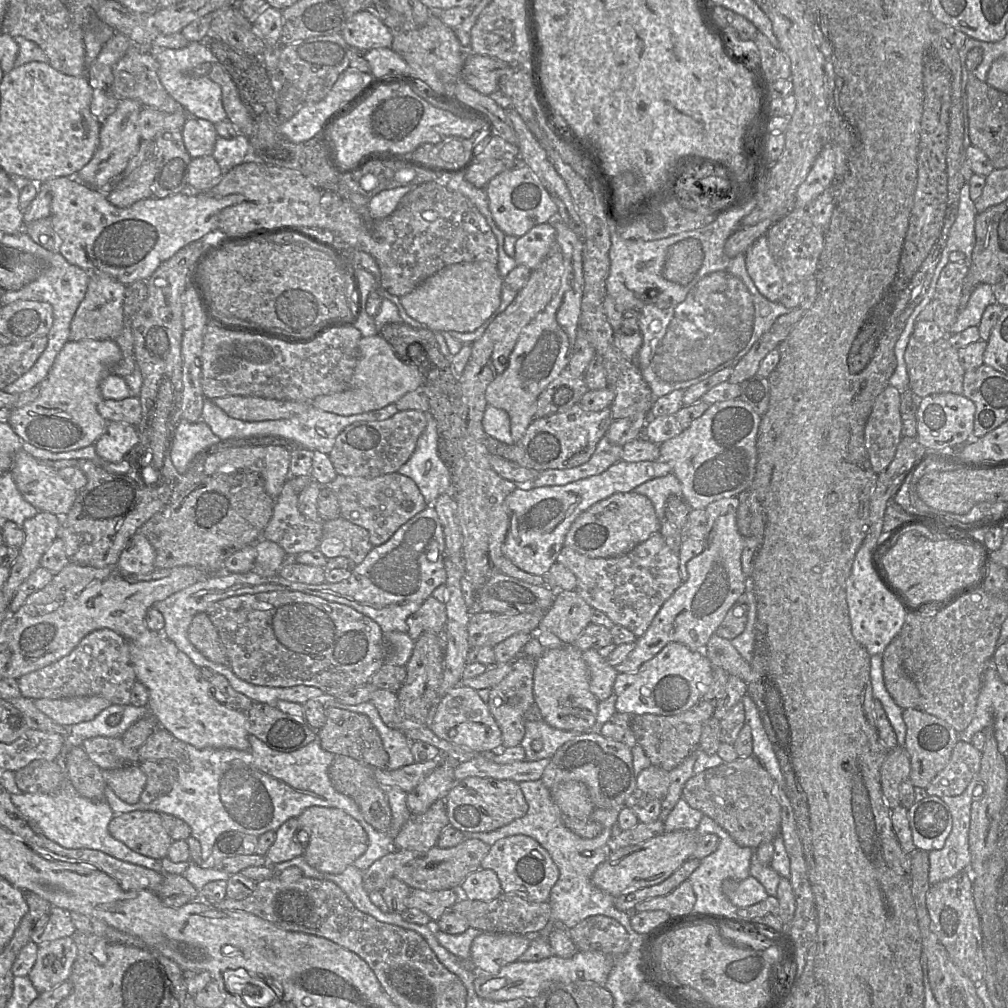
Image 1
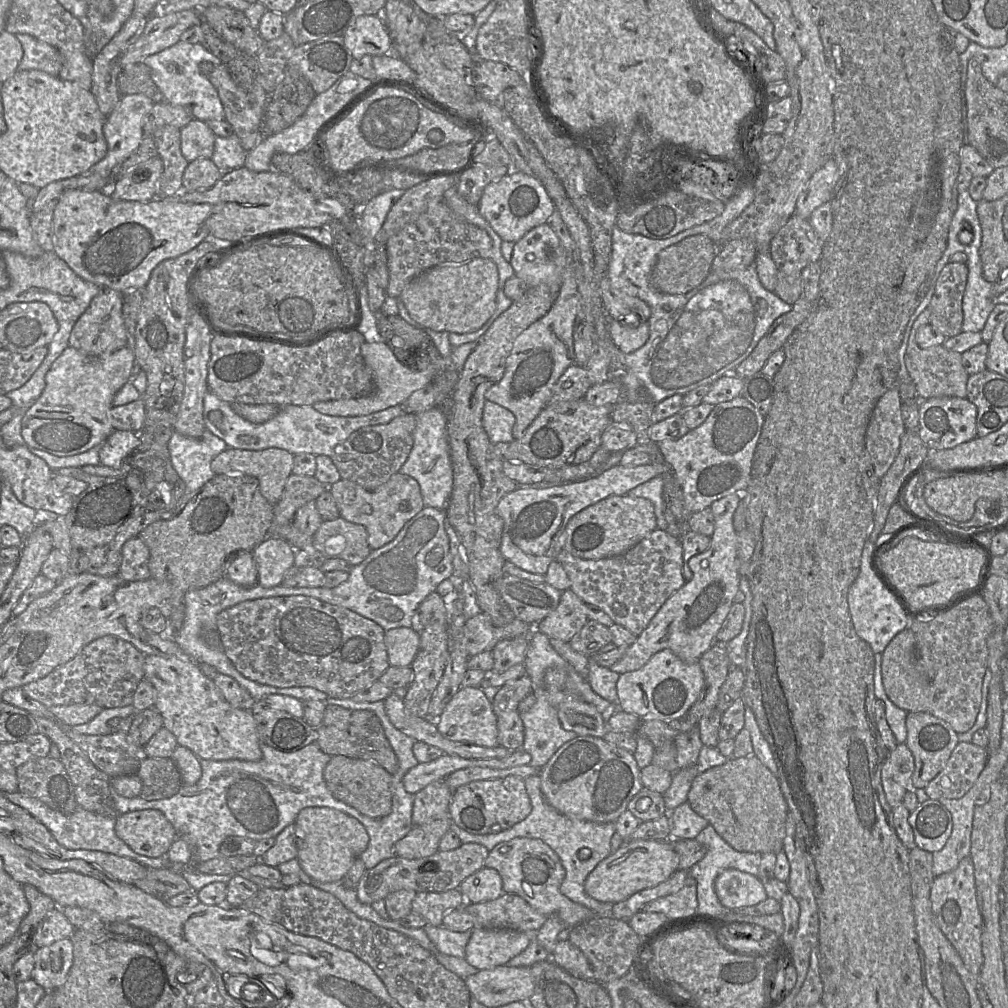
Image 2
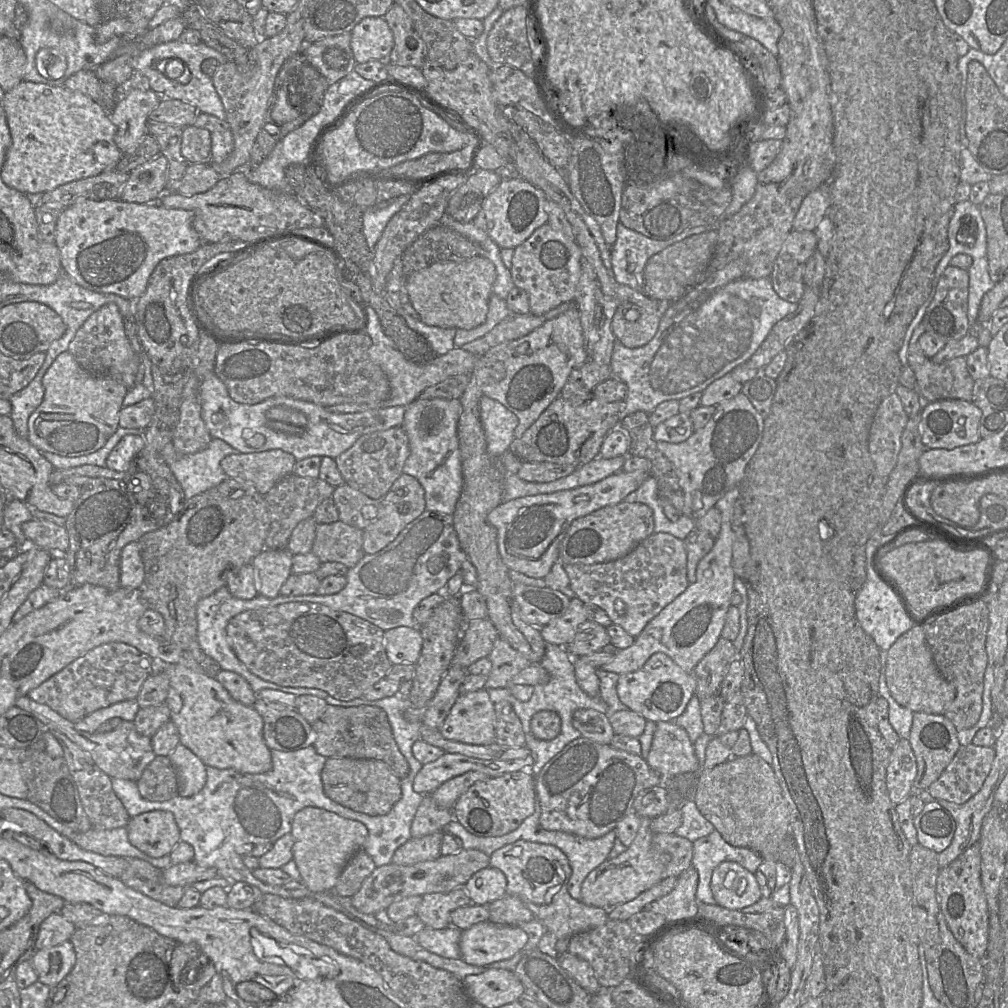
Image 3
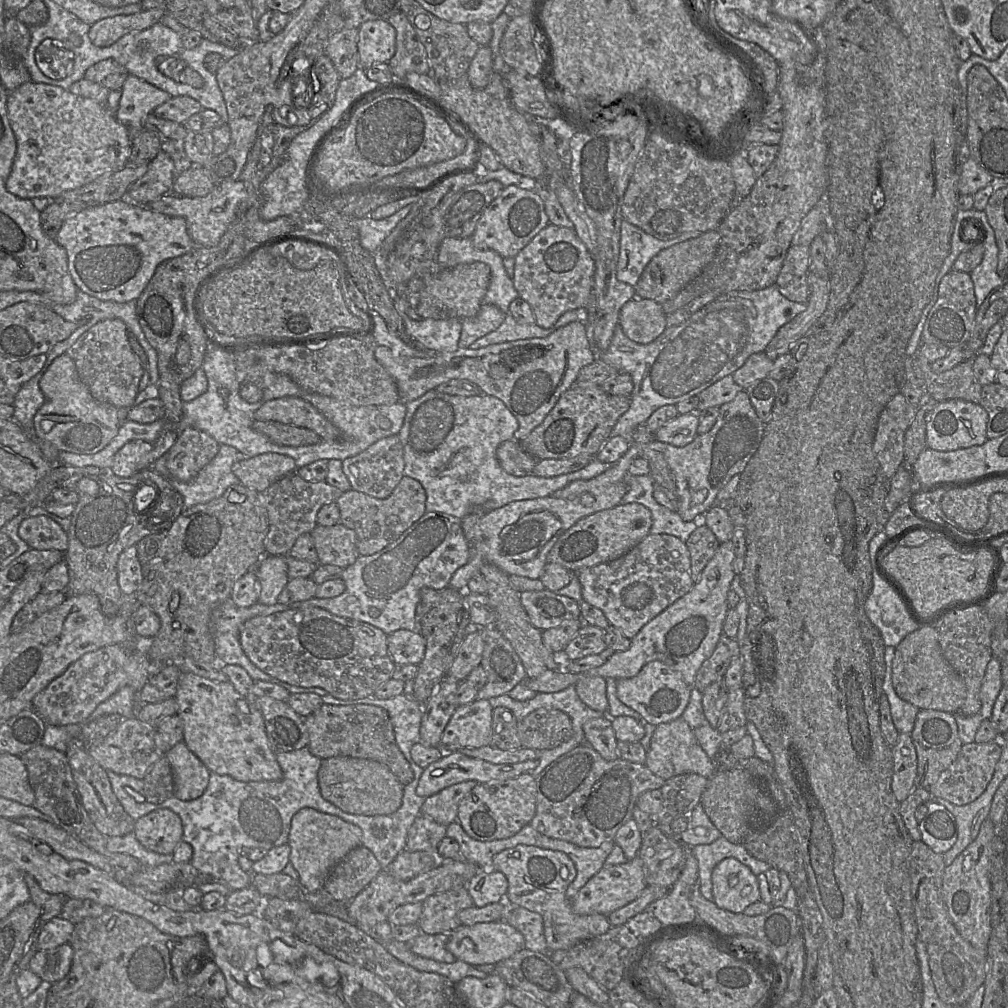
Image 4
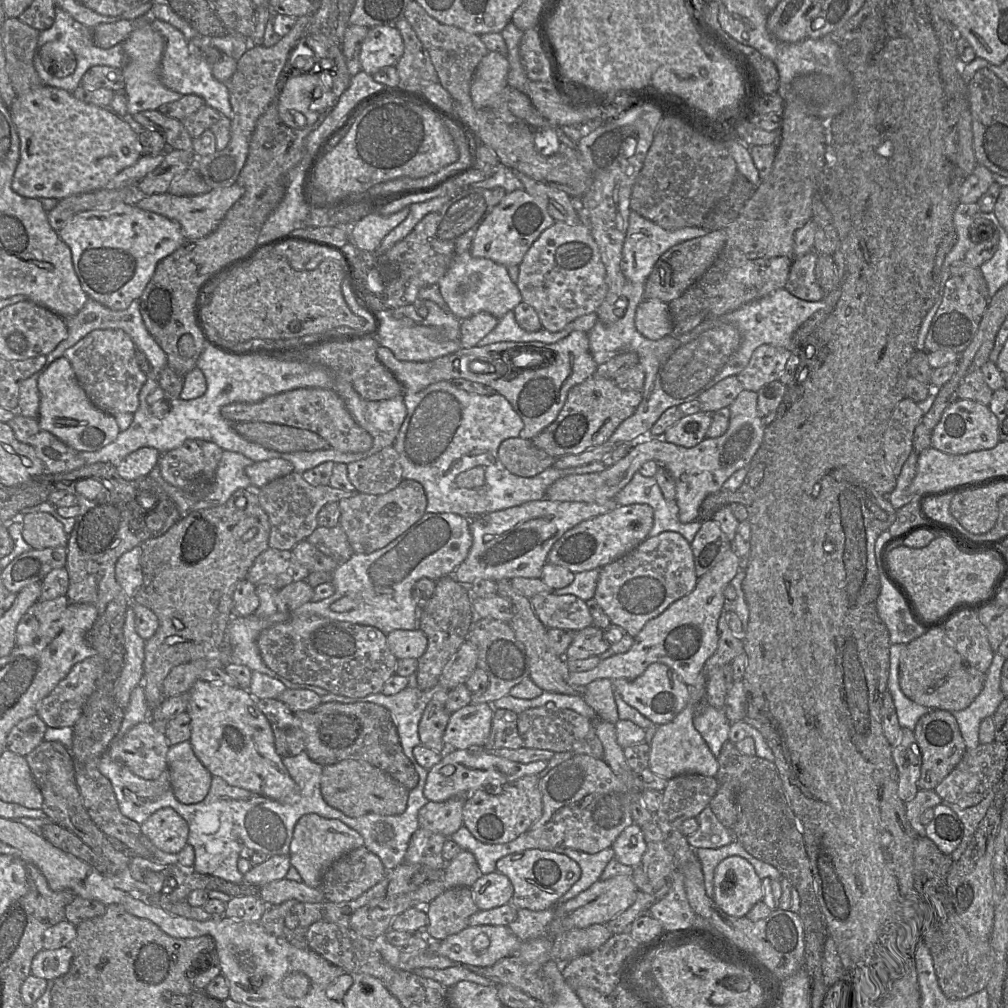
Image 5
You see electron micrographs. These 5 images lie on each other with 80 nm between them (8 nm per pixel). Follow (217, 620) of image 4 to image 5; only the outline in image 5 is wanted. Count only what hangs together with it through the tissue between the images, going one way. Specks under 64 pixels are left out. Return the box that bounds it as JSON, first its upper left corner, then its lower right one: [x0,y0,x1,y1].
[227,611,291,679]

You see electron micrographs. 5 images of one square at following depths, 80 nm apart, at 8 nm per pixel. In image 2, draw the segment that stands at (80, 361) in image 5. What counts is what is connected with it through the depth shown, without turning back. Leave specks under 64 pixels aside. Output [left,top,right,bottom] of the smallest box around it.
[69,288,127,356]

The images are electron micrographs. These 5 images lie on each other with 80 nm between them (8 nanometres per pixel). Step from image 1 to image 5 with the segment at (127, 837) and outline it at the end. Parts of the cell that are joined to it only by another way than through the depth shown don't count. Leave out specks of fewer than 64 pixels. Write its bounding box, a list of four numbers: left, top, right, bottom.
[140,807,188,855]

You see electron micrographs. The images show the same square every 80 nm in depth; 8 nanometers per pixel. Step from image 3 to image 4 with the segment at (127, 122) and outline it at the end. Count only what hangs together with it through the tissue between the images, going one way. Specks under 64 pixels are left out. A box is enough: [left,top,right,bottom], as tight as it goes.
[115,74,172,137]

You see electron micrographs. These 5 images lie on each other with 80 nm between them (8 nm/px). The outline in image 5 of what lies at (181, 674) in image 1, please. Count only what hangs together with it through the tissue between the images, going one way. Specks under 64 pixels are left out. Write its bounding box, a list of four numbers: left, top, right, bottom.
[186,680,298,803]

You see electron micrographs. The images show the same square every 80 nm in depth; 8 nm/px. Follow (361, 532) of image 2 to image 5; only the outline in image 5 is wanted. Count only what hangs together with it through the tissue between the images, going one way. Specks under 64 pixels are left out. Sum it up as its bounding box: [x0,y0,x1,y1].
[305,524,354,564]

